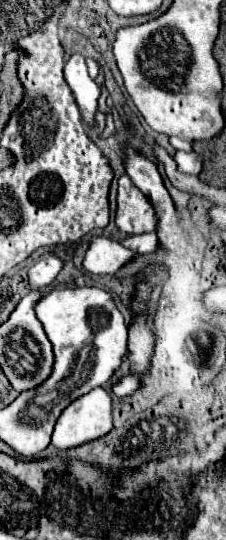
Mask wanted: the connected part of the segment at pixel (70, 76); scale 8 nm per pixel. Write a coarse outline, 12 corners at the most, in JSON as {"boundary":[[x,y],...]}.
{"boundary":[[72,53],[64,77],[82,117],[94,123],[100,87],[90,79],[86,57]]}

